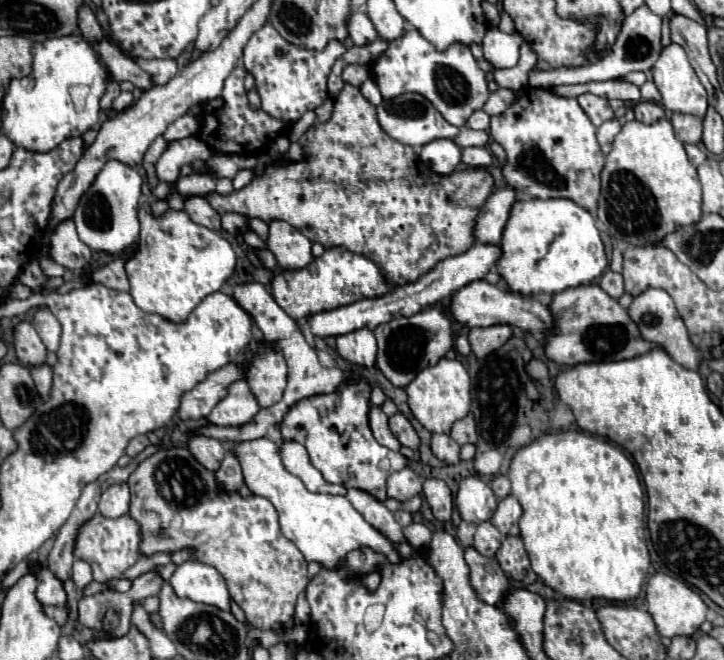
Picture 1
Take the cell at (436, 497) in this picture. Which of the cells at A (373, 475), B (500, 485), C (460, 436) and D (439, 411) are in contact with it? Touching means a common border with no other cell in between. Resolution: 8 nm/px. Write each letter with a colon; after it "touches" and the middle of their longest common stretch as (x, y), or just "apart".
A: apart
B: apart
C: apart
D: apart

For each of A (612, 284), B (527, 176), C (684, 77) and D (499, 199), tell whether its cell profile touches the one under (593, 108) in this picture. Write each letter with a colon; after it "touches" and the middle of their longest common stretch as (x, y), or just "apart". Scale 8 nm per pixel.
A: apart
B: touches (585, 113)
C: apart
D: apart

